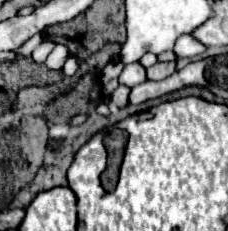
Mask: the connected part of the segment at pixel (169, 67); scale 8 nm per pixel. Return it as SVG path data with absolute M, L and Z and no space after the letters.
M157 62L151 68L147 68L147 78L149 80L163 80L175 72L177 64L175 62Z

